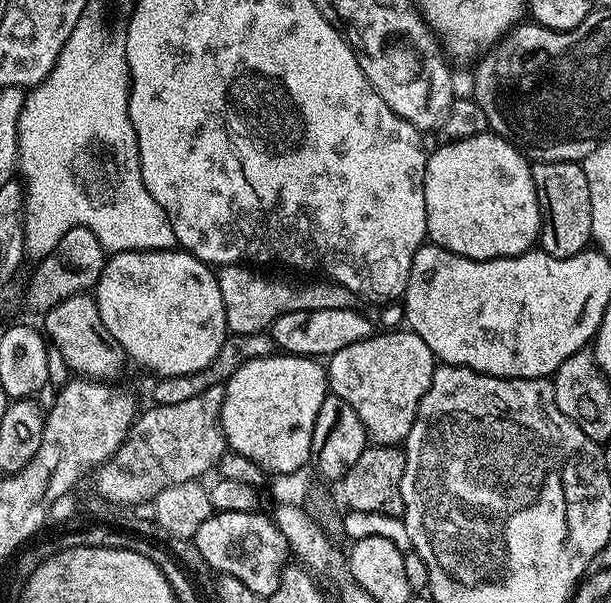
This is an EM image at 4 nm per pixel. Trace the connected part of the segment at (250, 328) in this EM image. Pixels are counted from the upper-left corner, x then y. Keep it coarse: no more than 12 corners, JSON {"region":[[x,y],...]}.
{"region":[[218,266],[232,334],[261,333],[289,311],[350,309],[344,285]]}

